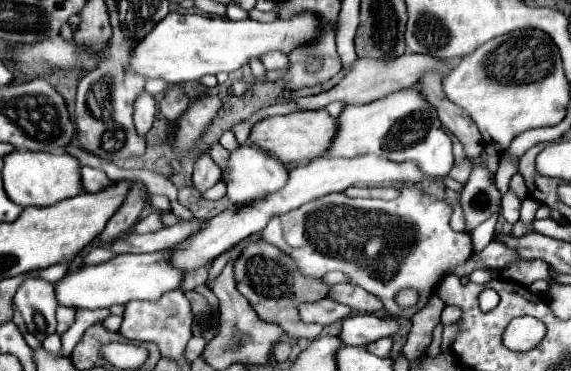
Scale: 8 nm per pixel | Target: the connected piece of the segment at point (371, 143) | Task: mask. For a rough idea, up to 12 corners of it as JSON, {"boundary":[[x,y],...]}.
{"boundary":[[415,89],[347,105],[321,157],[453,167],[451,139]]}

